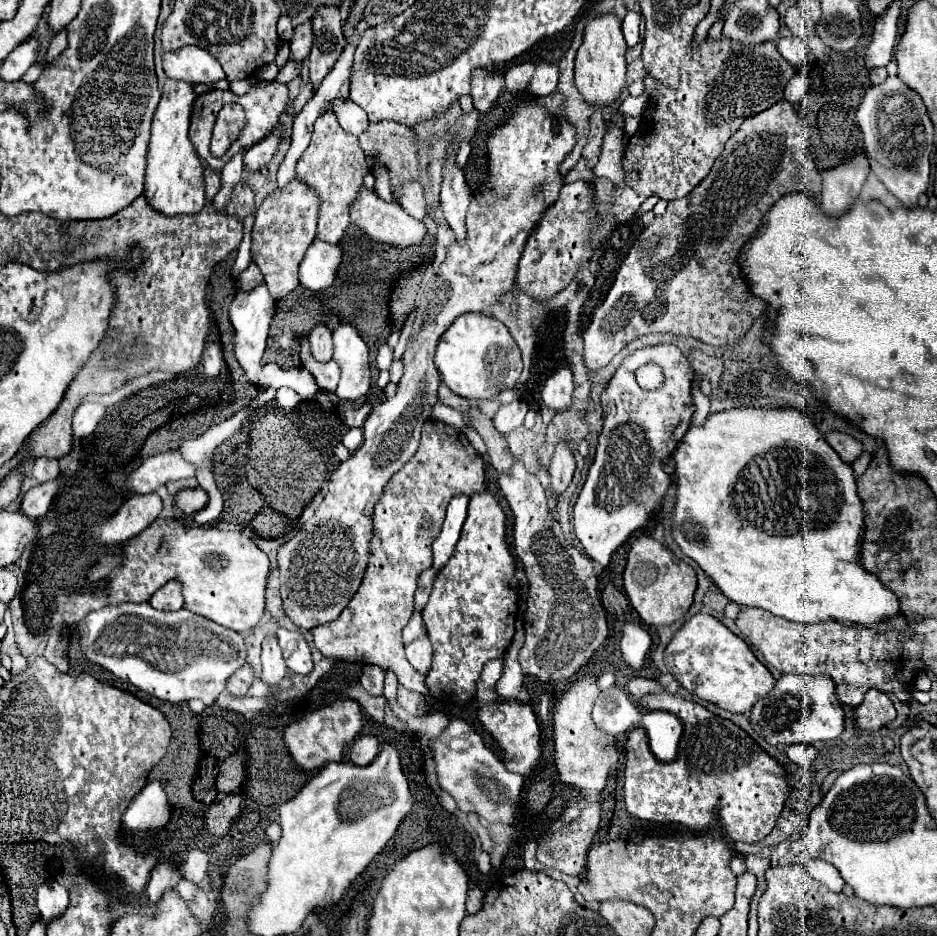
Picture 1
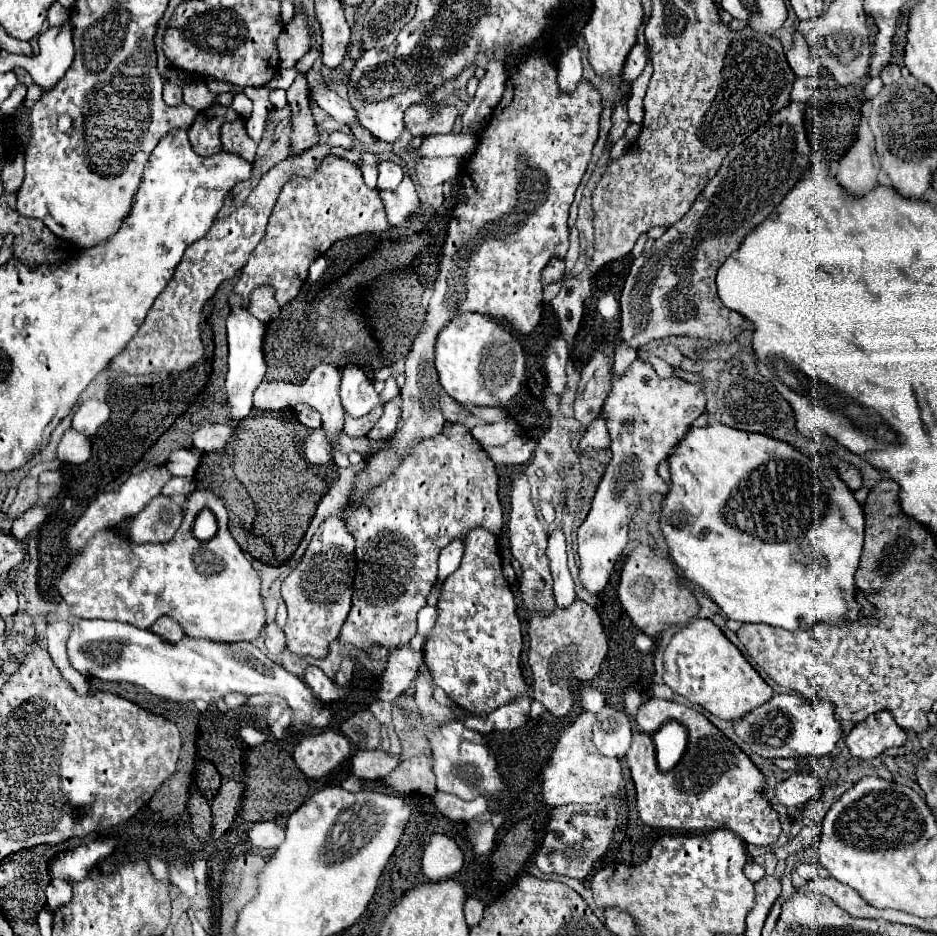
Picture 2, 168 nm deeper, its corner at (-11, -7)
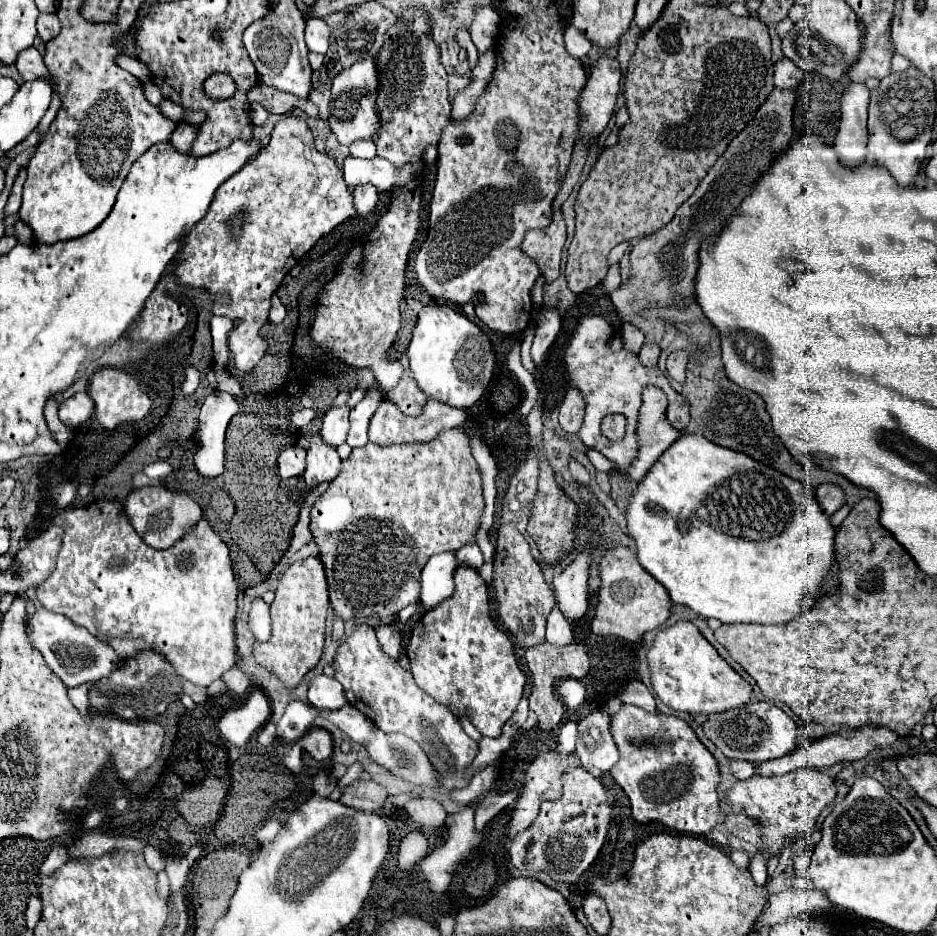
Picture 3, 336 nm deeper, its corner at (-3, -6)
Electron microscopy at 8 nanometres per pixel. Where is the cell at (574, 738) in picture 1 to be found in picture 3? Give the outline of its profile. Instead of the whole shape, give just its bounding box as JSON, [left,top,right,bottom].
[507,751,579,839]

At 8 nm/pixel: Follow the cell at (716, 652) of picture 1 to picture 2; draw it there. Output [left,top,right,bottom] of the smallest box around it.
[663,620,773,720]

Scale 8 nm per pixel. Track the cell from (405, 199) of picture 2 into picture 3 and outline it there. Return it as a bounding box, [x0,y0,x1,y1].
[351,185,377,215]

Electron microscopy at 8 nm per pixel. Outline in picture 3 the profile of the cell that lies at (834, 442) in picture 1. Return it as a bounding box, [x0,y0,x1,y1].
[815,483,845,515]

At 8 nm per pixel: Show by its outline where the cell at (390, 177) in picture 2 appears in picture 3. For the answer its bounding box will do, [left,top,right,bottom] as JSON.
[349,141,375,159]

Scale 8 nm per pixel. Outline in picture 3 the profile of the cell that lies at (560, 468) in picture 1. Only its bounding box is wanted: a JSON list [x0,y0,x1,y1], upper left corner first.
[547,609,573,647]

